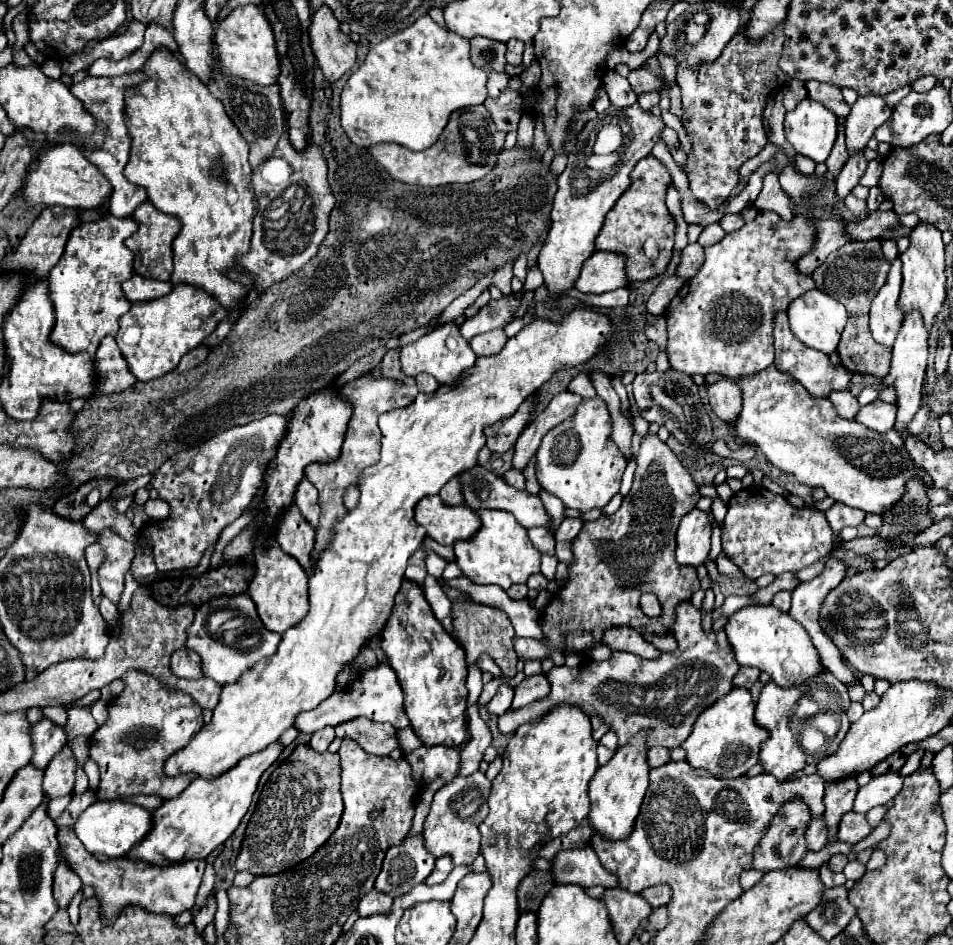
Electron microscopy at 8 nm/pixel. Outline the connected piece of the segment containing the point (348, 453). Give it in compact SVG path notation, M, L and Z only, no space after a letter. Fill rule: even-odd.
M394 349L394 351L388 351L382 359L382 377L380 379L376 379L372 375L358 377L354 381L348 381L340 389L340 393L344 393L344 401L350 401L352 407L354 407L354 413L352 413L348 429L346 429L344 445L340 449L342 453L336 461L330 461L328 465L312 463L312 465L308 465L308 469L304 469L304 475L308 477L308 481L318 489L318 505L320 505L320 521L318 521L318 527L316 527L316 549L312 553L312 565L318 561L318 555L328 547L330 537L332 537L334 521L346 515L346 507L342 503L342 495L344 495L346 487L356 485L362 469L370 467L370 465L376 465L376 461L378 461L380 433L376 431L376 419L386 411L410 405L418 395L418 387L416 387L416 381L412 377L406 377L402 373L400 359L398 359L398 349ZM394 379L400 379L402 385L396 385Z

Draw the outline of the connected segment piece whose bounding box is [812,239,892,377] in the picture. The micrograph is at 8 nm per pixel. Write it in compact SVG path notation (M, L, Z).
M870 239L862 243L858 241L858 243L842 245L842 249L838 249L836 253L830 253L828 259L812 275L816 287L828 295L832 293L832 297L840 301L848 311L848 323L838 343L838 355L842 359L842 365L852 373L874 375L874 377L888 375L892 349L884 349L882 345L876 345L868 329L868 309L870 309L872 297L876 297L880 287L886 283L888 269L890 269L890 261L882 255L880 239Z

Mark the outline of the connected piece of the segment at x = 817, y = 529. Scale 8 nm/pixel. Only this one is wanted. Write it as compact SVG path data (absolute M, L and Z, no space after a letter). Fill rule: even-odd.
M762 485L742 489L728 501L728 515L722 529L722 549L750 579L758 579L764 573L796 573L802 567L826 557L832 547L832 529L824 511L812 507L796 509L786 497L772 493Z

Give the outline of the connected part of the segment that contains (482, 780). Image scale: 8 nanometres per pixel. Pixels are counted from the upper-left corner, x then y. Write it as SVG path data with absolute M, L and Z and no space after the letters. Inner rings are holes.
M480 771L470 777L456 777L454 781L444 785L434 795L434 803L424 821L424 839L428 853L432 853L434 857L448 855L452 857L454 865L470 865L480 853L478 825L488 815L488 795L490 781Z

